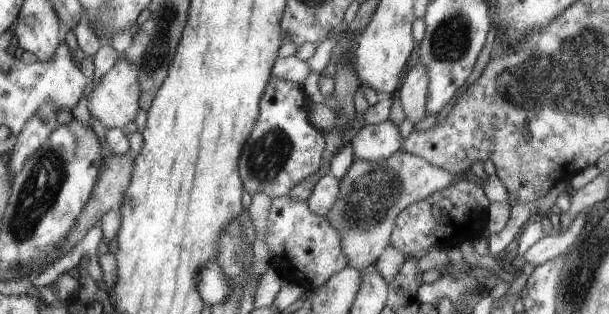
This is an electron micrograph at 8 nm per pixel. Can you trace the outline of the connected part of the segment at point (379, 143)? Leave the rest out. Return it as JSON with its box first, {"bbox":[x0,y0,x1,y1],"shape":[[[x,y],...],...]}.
{"bbox":[349,118,402,161],"shape":[[[388,118],[376,124],[365,124],[349,141],[353,157],[369,161],[389,157],[402,145],[397,127]]]}

